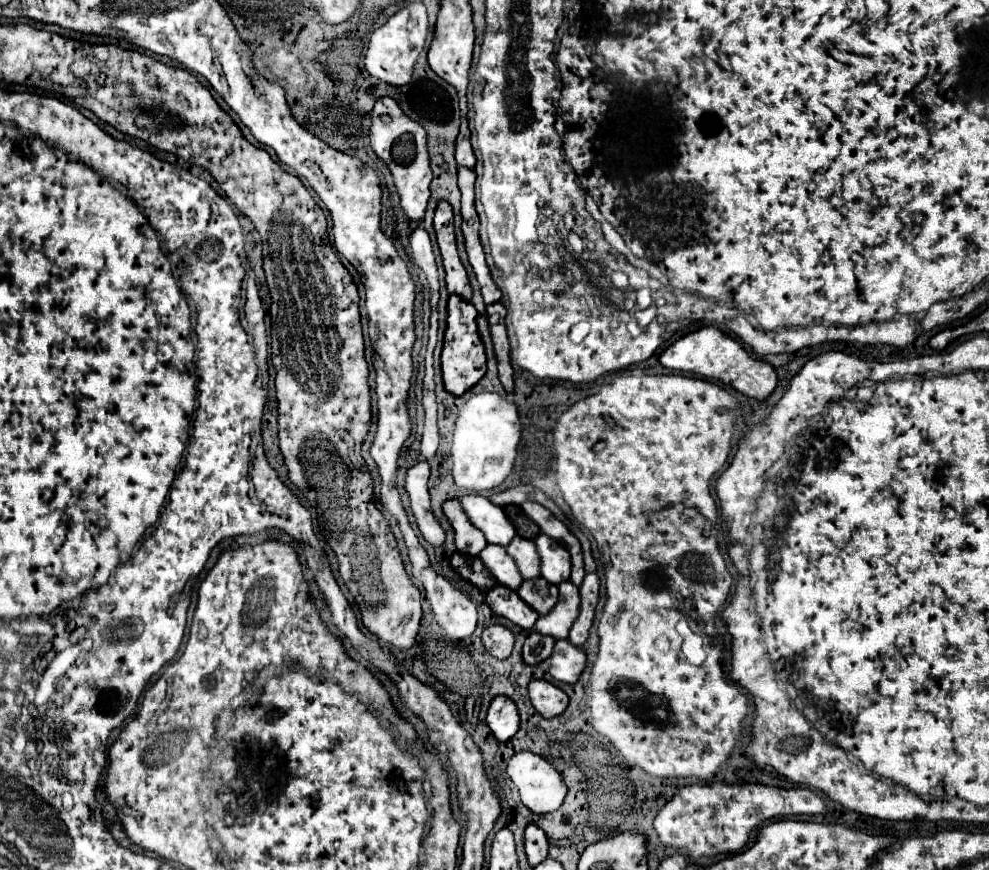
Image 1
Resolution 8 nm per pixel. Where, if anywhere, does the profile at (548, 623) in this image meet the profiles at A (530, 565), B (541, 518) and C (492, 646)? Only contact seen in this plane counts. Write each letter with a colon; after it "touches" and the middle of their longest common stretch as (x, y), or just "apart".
A: apart
B: touches (573, 583)
C: apart

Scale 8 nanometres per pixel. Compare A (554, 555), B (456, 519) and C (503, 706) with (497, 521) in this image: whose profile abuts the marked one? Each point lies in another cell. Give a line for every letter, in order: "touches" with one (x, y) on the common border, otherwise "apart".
A: apart
B: touches (471, 521)
C: apart

